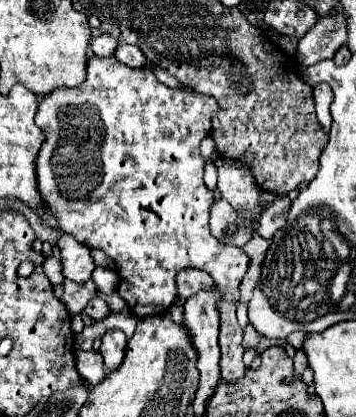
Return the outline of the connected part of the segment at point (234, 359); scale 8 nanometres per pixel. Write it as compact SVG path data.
M222 298L220 312L224 312L224 318L220 318L220 368L222 368L222 380L240 380L246 366L242 364L242 328L236 320L236 304L228 304Z

